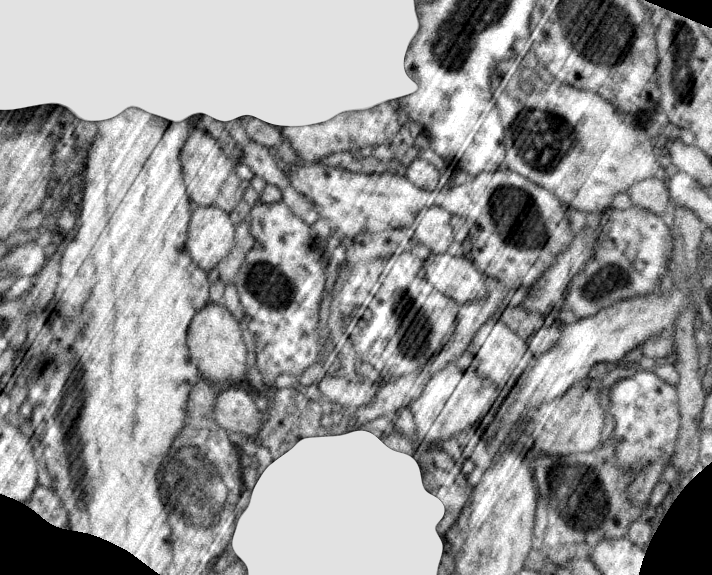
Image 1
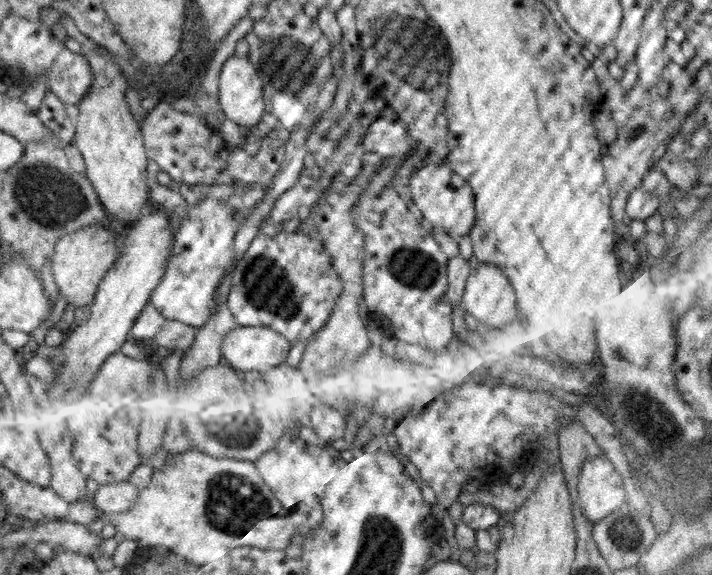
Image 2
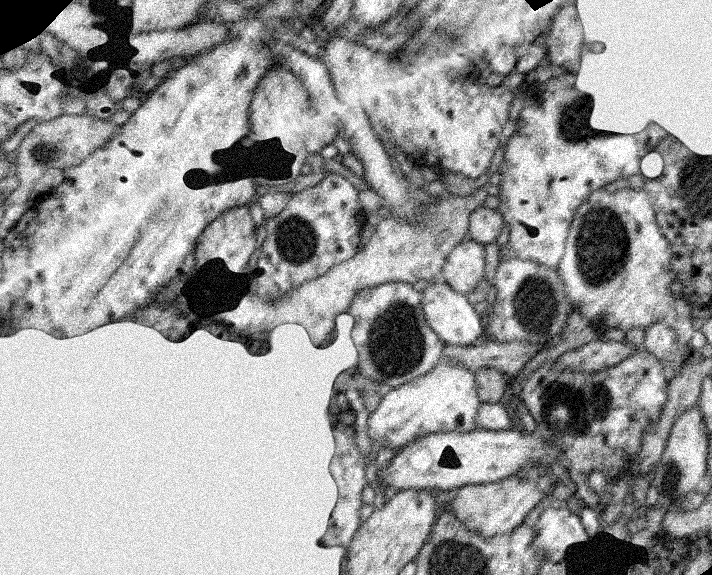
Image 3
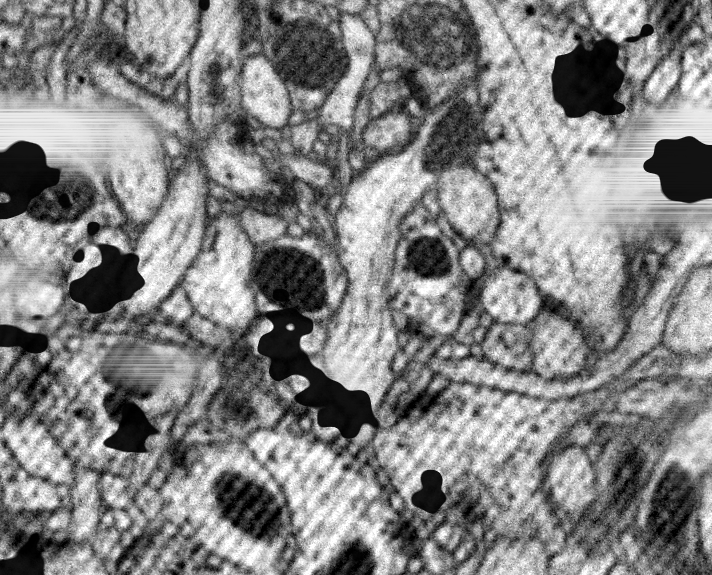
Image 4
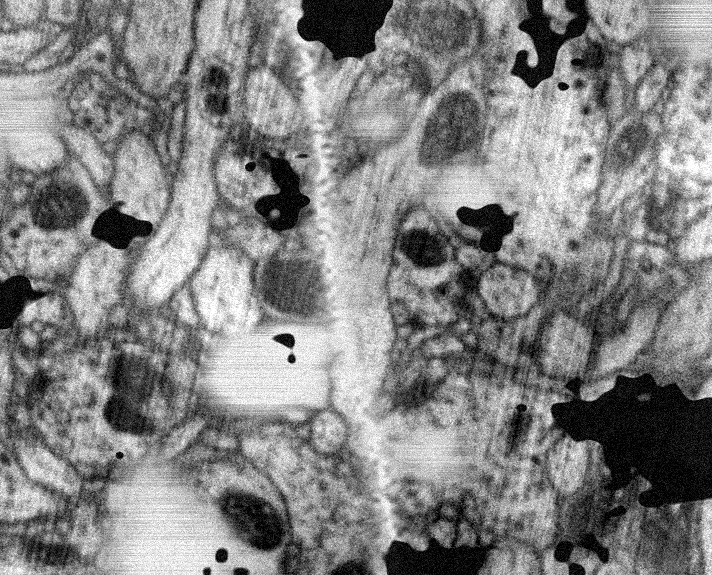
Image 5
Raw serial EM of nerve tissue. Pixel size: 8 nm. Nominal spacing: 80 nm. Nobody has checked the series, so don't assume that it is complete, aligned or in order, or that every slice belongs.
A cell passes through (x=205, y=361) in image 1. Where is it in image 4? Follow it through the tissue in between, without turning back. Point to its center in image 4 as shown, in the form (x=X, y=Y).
(x=467, y=201)

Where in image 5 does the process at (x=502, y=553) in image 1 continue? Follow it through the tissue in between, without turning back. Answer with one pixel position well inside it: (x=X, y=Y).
(x=140, y=192)

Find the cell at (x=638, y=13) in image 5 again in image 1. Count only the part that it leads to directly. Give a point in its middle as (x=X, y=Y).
(x=7, y=469)

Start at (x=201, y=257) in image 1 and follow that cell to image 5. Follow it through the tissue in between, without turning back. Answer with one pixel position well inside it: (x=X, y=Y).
(x=508, y=293)

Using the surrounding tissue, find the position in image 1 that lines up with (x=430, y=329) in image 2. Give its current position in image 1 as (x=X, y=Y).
(x=280, y=223)

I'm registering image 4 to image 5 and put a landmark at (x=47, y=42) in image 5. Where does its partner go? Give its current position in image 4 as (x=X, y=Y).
(x=45, y=34)

